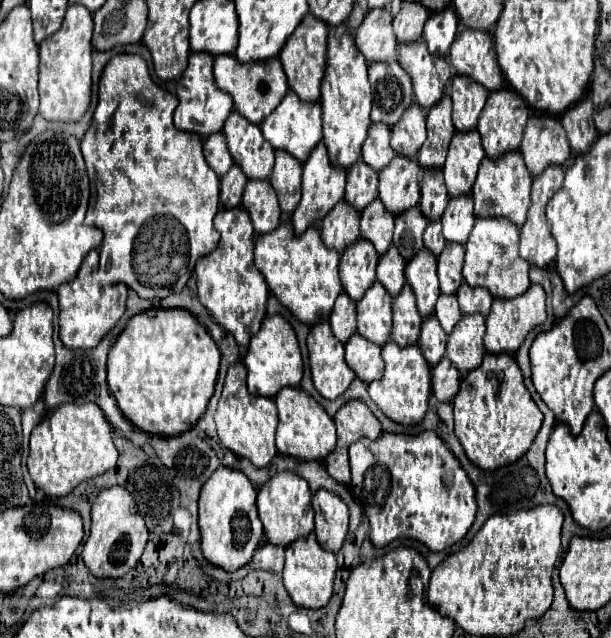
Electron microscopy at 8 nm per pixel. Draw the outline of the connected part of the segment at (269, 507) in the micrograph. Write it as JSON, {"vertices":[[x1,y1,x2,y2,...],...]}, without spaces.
{"vertices":[[280,472,272,476,266,486,258,490,256,498,258,514,264,524,264,534,270,544,288,546,298,538,308,536,314,530,314,510,312,510,312,492,308,488,308,482,300,478,294,472]]}

